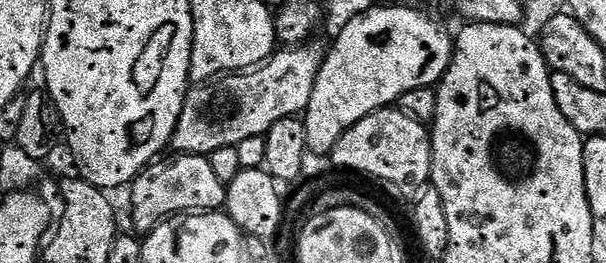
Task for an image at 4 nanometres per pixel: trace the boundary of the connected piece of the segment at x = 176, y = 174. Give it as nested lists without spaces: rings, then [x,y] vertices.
[[[183,154],[167,162],[155,161],[146,167],[132,183],[130,194],[130,218],[142,236],[156,229],[167,218],[185,215],[187,212],[218,212],[226,204],[227,183],[216,176],[209,157],[205,154]]]

